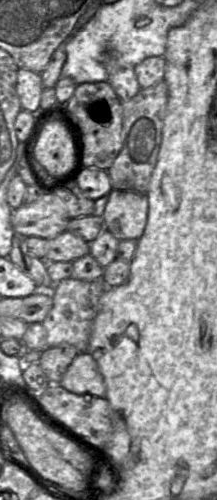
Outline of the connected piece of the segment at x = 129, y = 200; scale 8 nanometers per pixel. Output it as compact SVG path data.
M112 190L108 195L103 223L119 241L139 240L148 221L148 196L135 191Z

